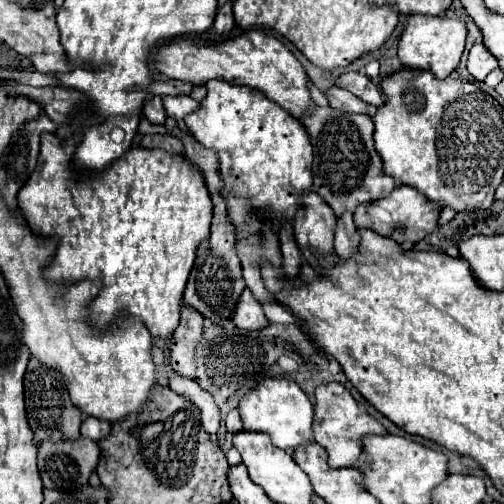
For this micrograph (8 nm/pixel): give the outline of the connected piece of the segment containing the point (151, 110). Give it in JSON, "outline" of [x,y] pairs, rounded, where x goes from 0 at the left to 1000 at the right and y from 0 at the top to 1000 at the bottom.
{"outline":[[[300,190],[300,194],[288,198],[288,206],[284,206],[284,230],[288,230],[300,246],[327,246],[331,226],[327,226],[319,190]]]}

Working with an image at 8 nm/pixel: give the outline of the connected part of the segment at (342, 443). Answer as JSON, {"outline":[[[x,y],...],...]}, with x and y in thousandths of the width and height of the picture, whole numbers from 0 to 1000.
{"outline":[[[645,762],[625,774],[625,833],[621,833],[621,869],[653,901],[657,929],[700,929],[720,897],[720,869],[732,861],[764,865],[768,853],[760,841],[748,841],[740,825],[720,817],[696,778],[677,762]]]}

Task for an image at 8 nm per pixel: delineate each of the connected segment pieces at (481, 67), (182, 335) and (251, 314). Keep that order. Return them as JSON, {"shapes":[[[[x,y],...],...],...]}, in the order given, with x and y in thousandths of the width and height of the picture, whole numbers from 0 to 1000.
{"shapes":[[[[946,83],[946,87],[931,99],[931,119],[927,119],[927,139],[931,139],[931,147],[935,147],[946,163],[958,163],[962,151],[966,151],[978,135],[986,135],[982,111],[970,107],[966,95],[962,95],[954,83]]],[[[359,607],[359,643],[343,659],[343,687],[335,702],[335,722],[355,746],[371,746],[387,754],[391,726],[387,726],[387,694],[403,667],[403,635],[383,619],[383,611]]],[[[490,571],[478,583],[478,595],[470,599],[470,611],[466,611],[466,623],[458,635],[466,639],[466,647],[474,647],[482,655],[518,655],[534,643],[534,635],[522,623],[518,603],[506,595],[506,587]]]]}

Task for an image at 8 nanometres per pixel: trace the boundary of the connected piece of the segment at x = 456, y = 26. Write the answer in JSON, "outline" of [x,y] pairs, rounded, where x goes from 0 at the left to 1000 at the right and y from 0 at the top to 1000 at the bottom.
{"outline":[[[815,32],[792,79],[792,119],[804,135],[855,139],[867,155],[887,155],[911,127],[923,99],[927,56],[915,40],[887,32]]]}

